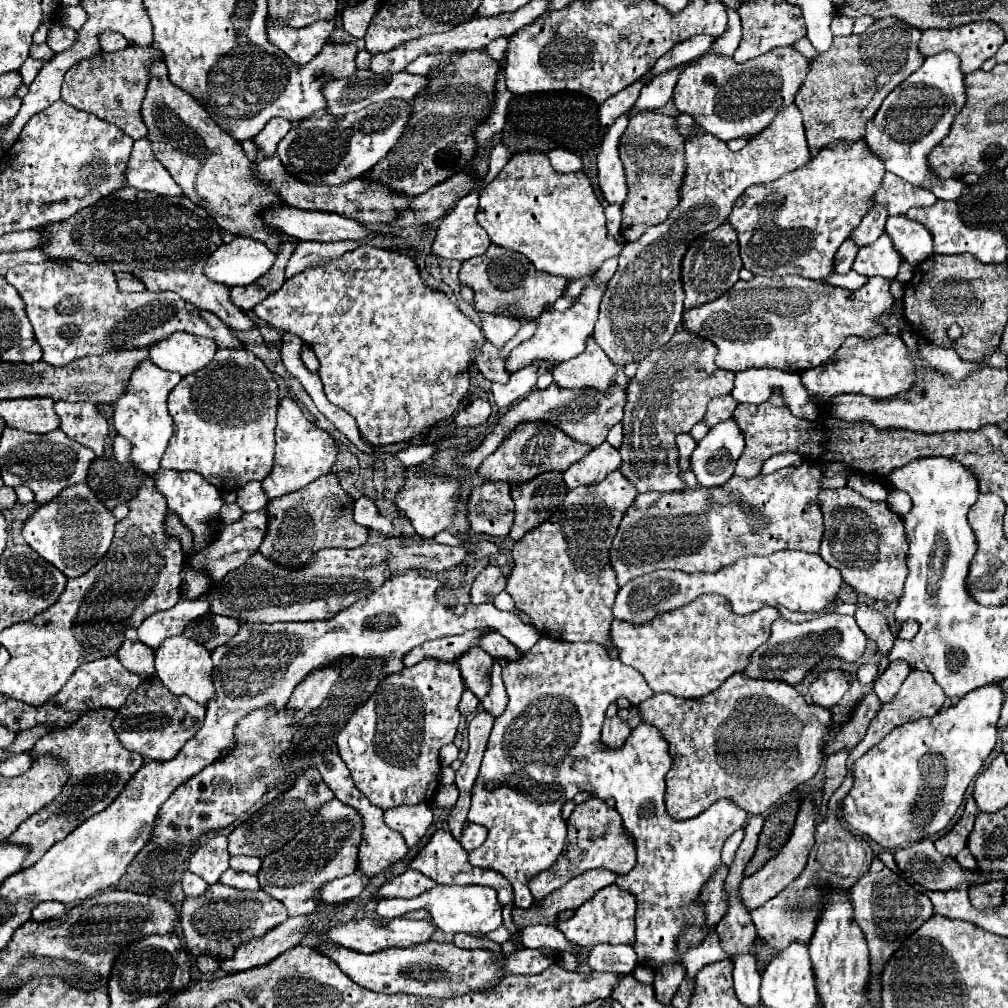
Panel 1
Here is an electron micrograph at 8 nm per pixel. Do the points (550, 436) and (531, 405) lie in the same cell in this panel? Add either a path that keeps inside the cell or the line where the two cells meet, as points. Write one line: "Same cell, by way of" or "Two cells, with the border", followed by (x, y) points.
Two cells, with the border (504, 437), (518, 422), (544, 419), (546, 422), (553, 422), (555, 427), (559, 427), (571, 439), (576, 439), (578, 442), (589, 445)

